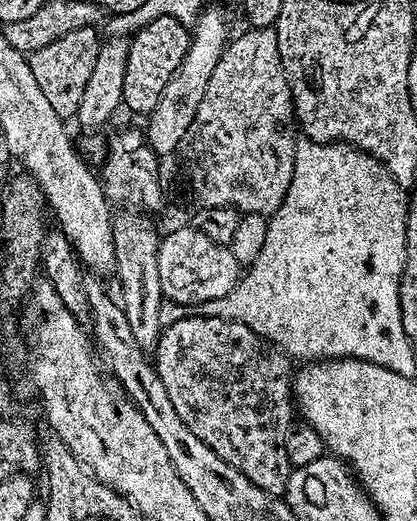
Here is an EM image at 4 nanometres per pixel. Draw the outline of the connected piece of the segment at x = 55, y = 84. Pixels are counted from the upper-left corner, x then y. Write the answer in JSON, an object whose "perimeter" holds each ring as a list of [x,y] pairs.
{"perimeter":[[[94,27],[74,29],[74,33],[66,33],[66,37],[50,41],[46,49],[38,49],[28,55],[28,64],[34,73],[34,81],[38,81],[38,89],[42,89],[54,113],[58,113],[58,117],[65,121],[75,116],[82,93],[86,90],[86,81],[90,81],[90,73],[94,70],[94,61],[98,61],[102,39],[96,34],[98,31]]]}

